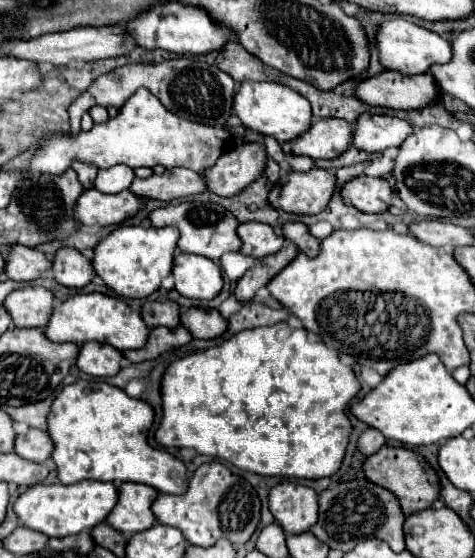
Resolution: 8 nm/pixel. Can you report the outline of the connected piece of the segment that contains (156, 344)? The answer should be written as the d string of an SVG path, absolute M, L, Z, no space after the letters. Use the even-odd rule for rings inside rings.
M157 326L149 332L149 338L145 342L143 348L139 350L125 350L123 356L129 358L129 362L143 362L143 360L151 360L151 358L157 358L159 354L171 350L171 348L177 348L177 346L183 346L191 340L191 334L187 334L187 330L183 330L183 326L177 326L177 328L163 328L163 326Z

